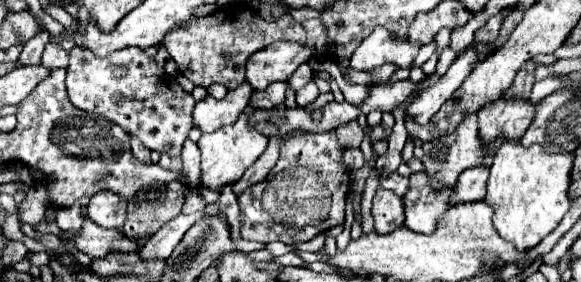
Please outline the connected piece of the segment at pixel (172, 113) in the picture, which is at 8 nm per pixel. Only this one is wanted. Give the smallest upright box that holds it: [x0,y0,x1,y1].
[67,48,193,158]

